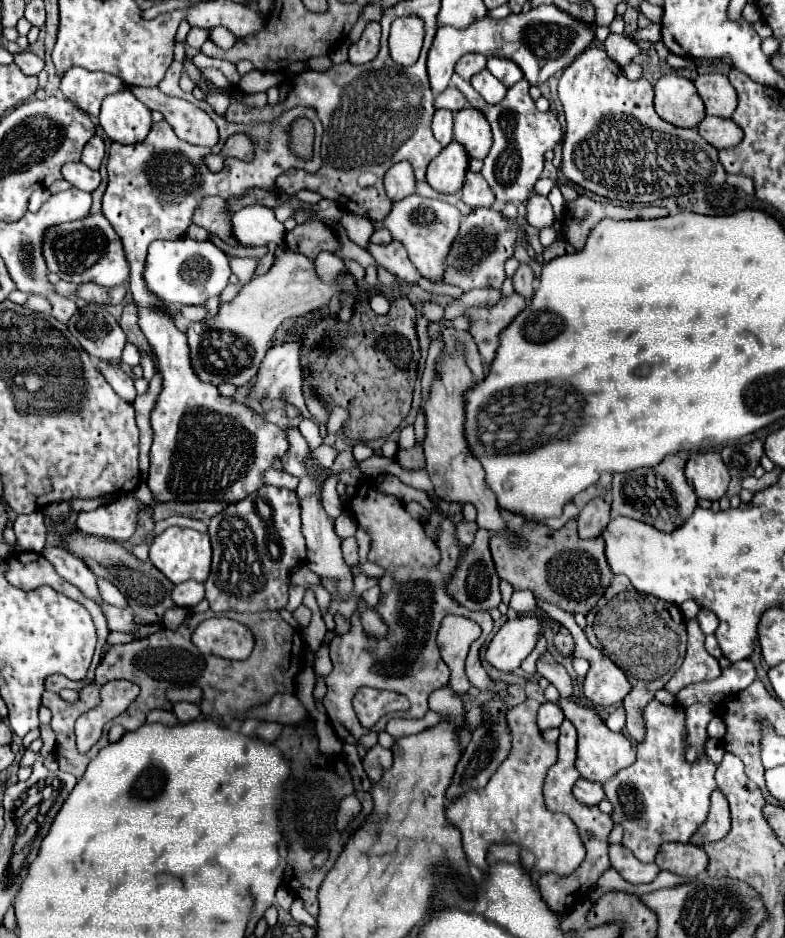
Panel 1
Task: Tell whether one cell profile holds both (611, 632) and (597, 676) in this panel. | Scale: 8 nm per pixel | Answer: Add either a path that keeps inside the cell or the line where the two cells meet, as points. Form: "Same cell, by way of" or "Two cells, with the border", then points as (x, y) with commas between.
Two cells, with the border (587, 636), (589, 642), (595, 648), (606, 654), (625, 672), (629, 682), (632, 684), (631, 692), (627, 694), (627, 697), (621, 704)

